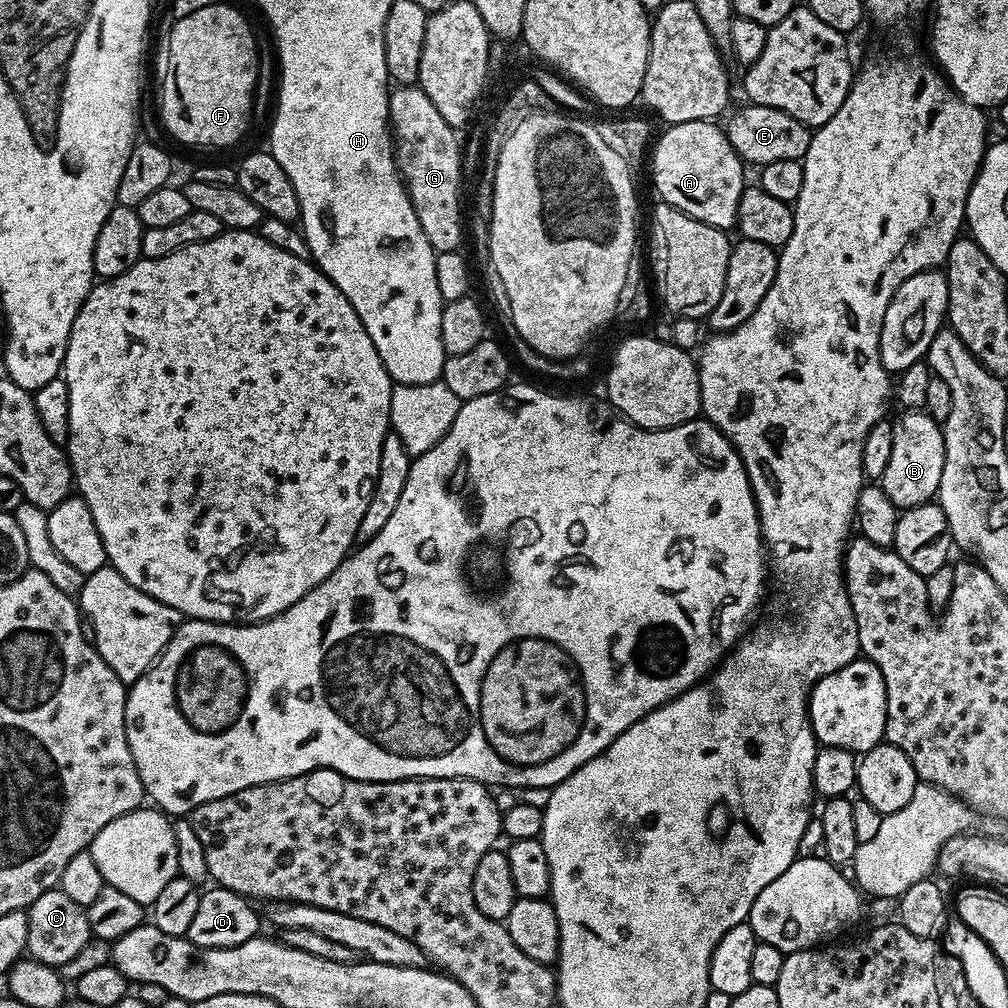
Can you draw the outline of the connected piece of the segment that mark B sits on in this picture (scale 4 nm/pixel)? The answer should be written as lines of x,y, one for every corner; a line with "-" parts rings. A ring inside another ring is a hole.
904,410
899,414
901,416
895,417
892,426
894,446
890,463
878,483
886,490
886,494
890,494
890,502
894,502
898,510
903,510
929,503
937,495
946,450
941,421
935,420
924,410

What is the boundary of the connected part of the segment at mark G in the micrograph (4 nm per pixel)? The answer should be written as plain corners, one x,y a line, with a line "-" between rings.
396,86
388,94
388,118
396,169
404,178
408,187
408,197
414,206
414,214
418,214
418,222
422,226
422,234
426,234
426,242
437,253
454,252
461,247
464,240
464,224
460,221
460,140
457,129
450,127
446,118
438,114
438,109
430,98
418,86

